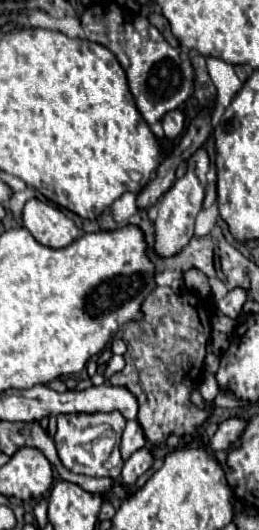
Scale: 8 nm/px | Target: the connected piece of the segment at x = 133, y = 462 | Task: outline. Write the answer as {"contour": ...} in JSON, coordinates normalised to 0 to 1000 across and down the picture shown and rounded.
{"contour":[[[548,843],[533,847],[525,855],[510,855],[486,874],[479,874],[479,885],[471,885],[471,908],[486,915],[510,915],[541,896],[556,896],[579,881],[595,877],[595,858],[571,843]]]}

